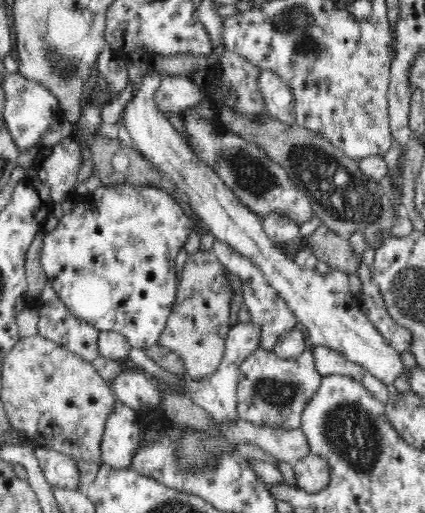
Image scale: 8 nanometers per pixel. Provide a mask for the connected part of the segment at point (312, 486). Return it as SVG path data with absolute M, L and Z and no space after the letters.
M309 454L293 465L300 489L311 494L323 491L332 482L332 469L324 457Z

